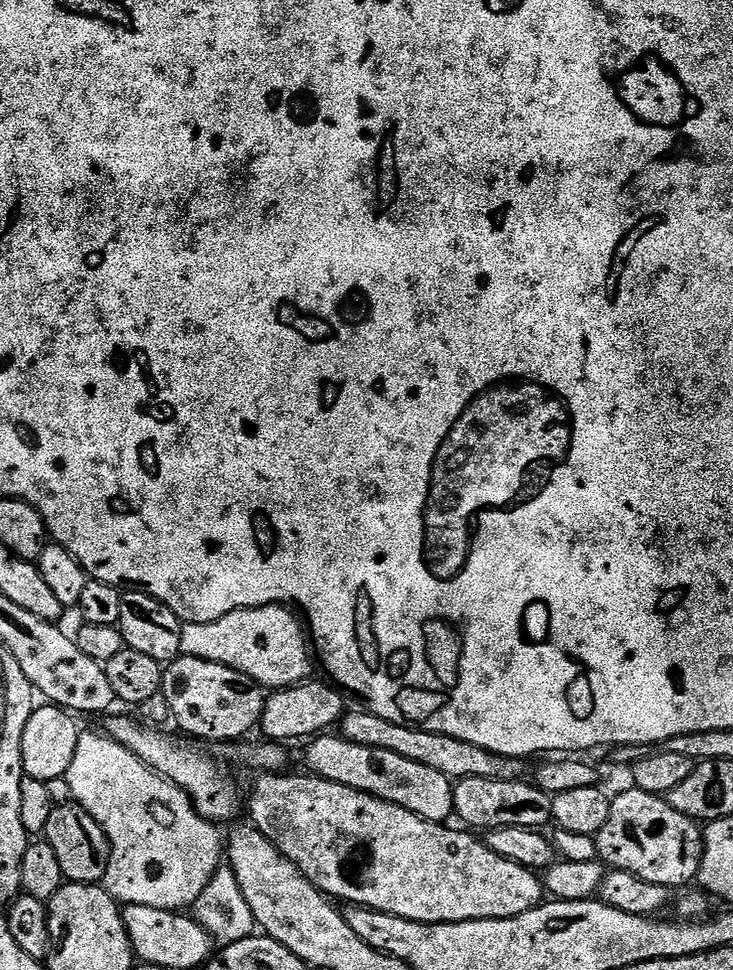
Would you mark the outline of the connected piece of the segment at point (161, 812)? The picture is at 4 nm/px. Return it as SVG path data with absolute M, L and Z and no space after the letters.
M97 730L97 732L81 731L78 738L78 750L74 752L74 762L70 762L70 770L66 779L70 786L72 800L79 804L81 808L84 808L86 814L90 814L90 818L94 818L94 822L98 822L98 826L102 826L102 830L108 839L108 844L112 848L102 886L116 899L117 904L121 906L129 904L133 904L134 906L154 906L158 910L166 910L167 912L187 909L184 908L187 904L188 907L195 905L196 899L202 894L202 890L206 890L206 886L212 881L212 876L216 873L217 868L221 867L222 832L216 829L219 827L213 821L203 820L198 815L196 805L192 803L192 799L179 786L170 783L169 780L164 780L154 769L146 766L134 754L130 754L130 750L126 750L126 746L114 742L100 730Z

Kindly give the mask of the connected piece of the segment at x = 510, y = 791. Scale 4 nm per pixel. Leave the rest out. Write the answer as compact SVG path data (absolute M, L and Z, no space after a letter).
M462 778L455 781L452 793L454 794L452 811L455 819L457 821L460 819L459 823L465 829L481 832L480 834L487 834L499 828L544 830L547 829L547 824L553 823L552 797L536 787L535 783L528 781L527 784L524 778L514 780Z

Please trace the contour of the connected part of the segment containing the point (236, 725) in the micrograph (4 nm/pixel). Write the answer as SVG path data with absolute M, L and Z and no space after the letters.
M183 654L165 667L162 691L170 702L172 720L180 723L179 731L200 742L236 740L246 735L259 725L266 699L265 689L246 674Z

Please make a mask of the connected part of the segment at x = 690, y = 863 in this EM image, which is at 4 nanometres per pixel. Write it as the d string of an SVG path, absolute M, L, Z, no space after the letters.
M628 786L625 792L615 793L610 806L610 818L606 818L606 826L595 835L597 857L609 869L618 872L629 872L646 882L658 882L662 886L679 890L683 884L697 879L702 866L704 853L704 834L701 825L686 814L678 814L674 806L670 806L667 799L655 796L646 790L635 786Z

